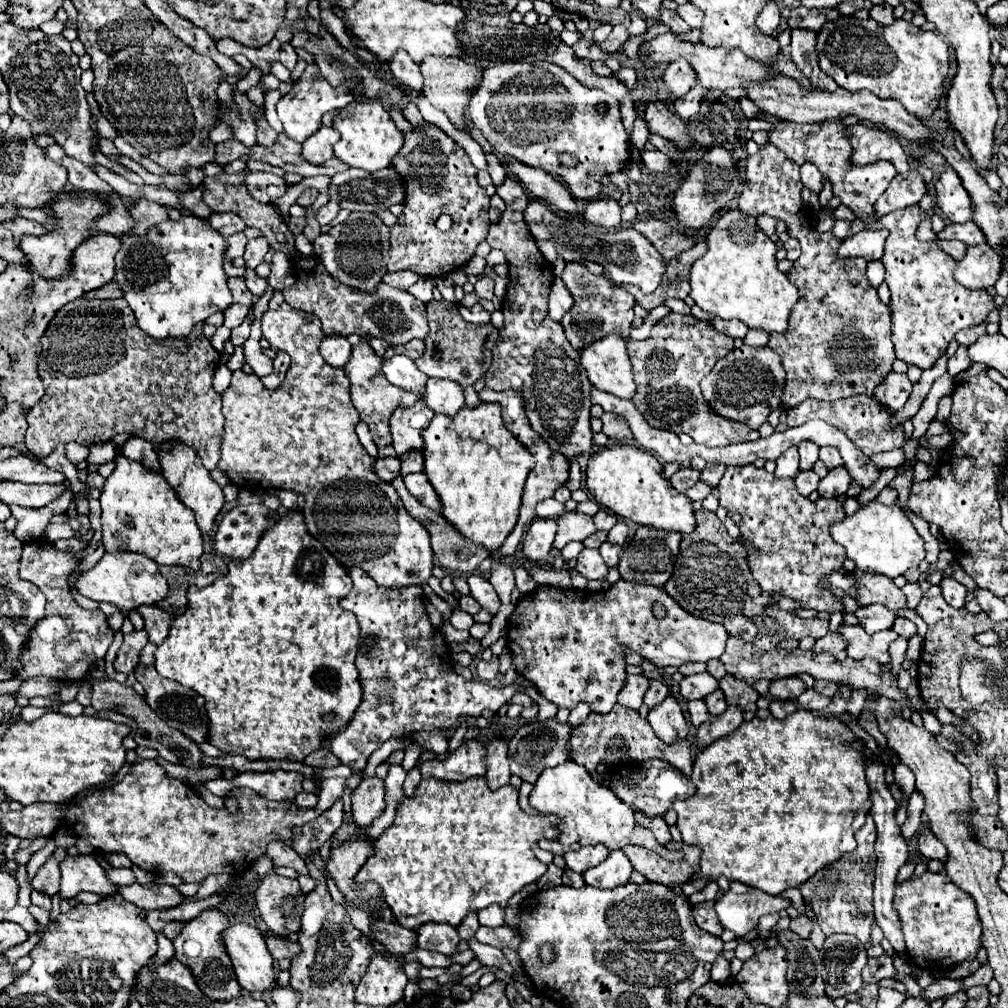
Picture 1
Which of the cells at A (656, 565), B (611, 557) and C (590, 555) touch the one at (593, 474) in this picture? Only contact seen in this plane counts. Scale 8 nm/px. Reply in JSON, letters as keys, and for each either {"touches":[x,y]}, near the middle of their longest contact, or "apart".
{"A":{"touches":[661,529]},"B":"apart","C":"apart"}

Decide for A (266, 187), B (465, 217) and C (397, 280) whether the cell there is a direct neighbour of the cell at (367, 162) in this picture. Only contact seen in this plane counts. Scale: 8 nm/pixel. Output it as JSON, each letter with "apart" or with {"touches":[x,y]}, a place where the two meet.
{"A":"apart","B":{"touches":[400,148]},"C":"apart"}

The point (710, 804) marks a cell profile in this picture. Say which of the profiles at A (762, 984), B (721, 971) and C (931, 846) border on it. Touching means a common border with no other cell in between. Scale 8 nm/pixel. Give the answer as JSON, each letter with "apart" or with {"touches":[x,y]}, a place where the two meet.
{"A":"apart","B":"apart","C":"apart"}

